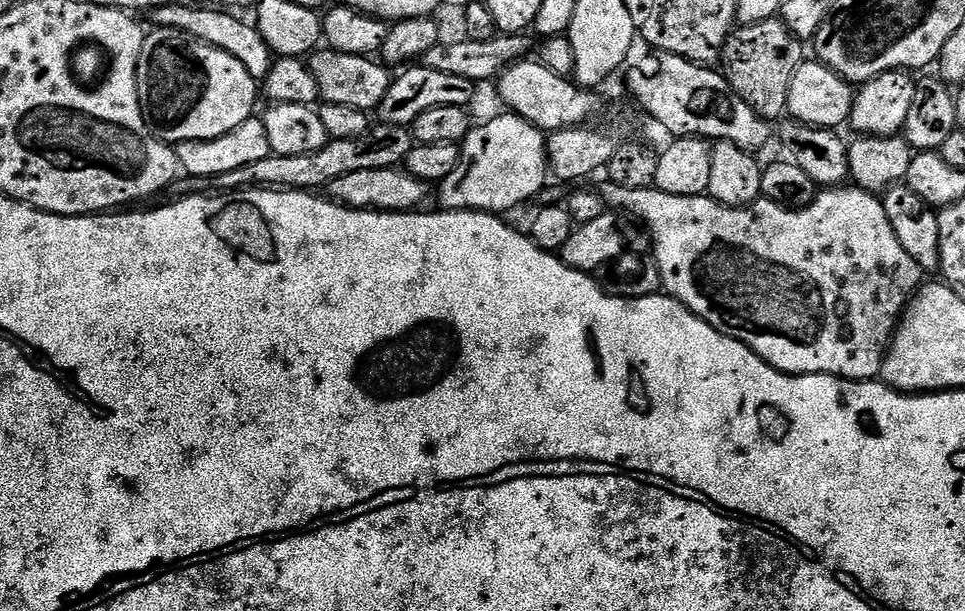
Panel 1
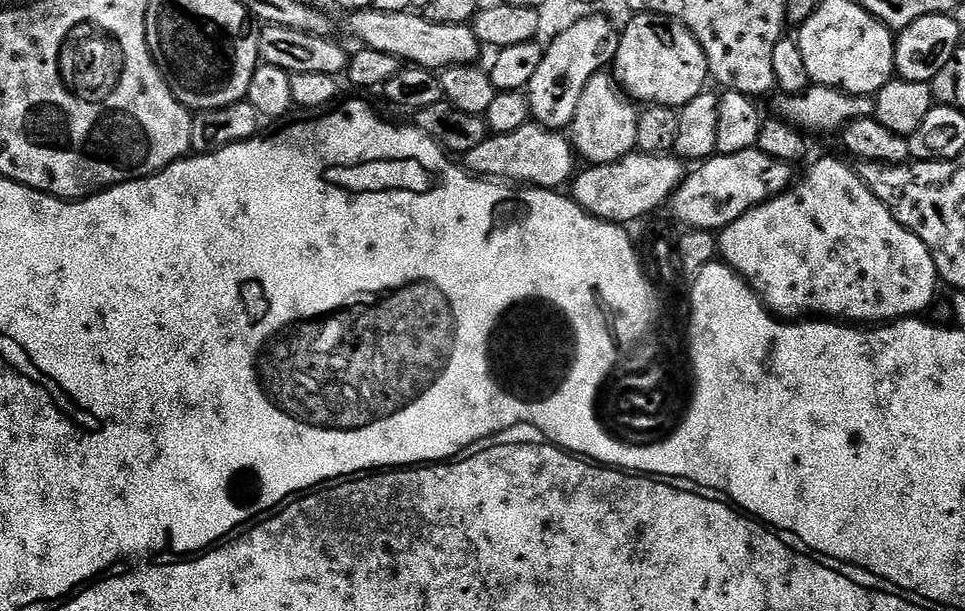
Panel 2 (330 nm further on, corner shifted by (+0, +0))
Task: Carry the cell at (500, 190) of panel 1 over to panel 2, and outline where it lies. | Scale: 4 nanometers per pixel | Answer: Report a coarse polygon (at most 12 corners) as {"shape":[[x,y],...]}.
{"shape":[[581,15],[549,39],[526,89],[531,119],[567,129],[620,32]]}

